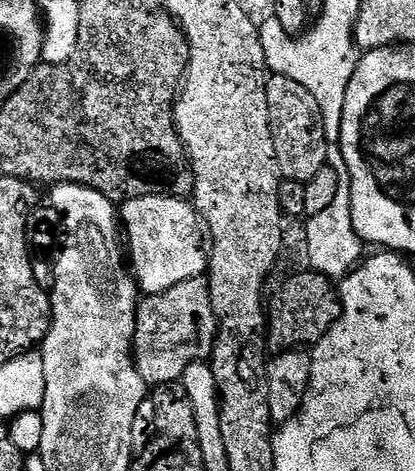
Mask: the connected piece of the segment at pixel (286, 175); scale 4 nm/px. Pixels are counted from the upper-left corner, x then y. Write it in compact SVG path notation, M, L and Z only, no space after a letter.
M270 74L267 79L267 109L269 110L269 128L275 141L275 153L279 161L281 178L299 181L303 184L309 183L311 177L319 173L319 169L326 167L328 159L325 158L331 151L331 145L326 141L323 133L323 117L319 113L319 105L315 97L311 97L311 93L307 93L307 89L299 85L299 81L291 81L291 77Z

